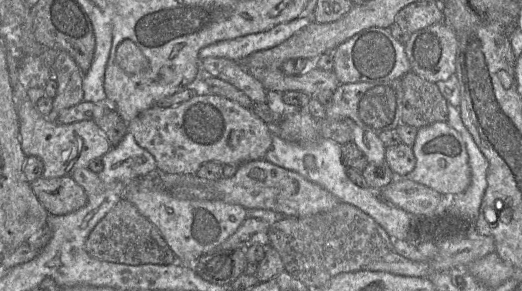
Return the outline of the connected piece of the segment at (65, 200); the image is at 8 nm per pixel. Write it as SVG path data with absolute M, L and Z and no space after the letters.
M43 176L30 183L34 194L51 215L64 215L83 207L88 200L86 191L71 177L47 179Z

